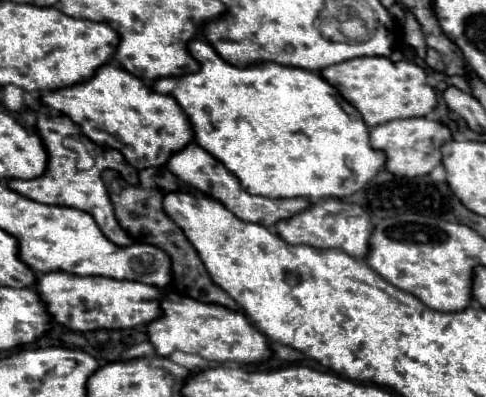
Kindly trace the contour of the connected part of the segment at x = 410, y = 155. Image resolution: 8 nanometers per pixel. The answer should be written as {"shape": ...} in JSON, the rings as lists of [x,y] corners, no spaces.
{"shape":[[[397,119],[369,129],[371,147],[383,151],[387,155],[387,171],[397,177],[421,177],[427,175],[433,167],[441,165],[441,151],[439,147],[451,139],[451,131],[431,119]]]}

